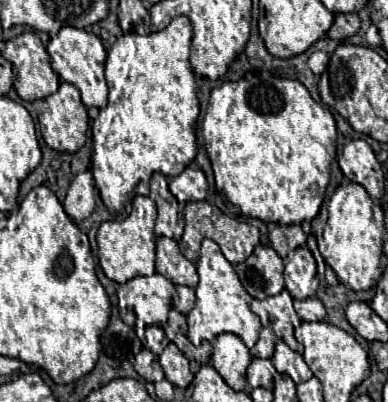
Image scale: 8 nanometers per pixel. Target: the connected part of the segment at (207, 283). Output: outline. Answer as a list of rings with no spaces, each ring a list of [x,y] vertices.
[[[205,238],[201,244],[201,256],[197,262],[197,272],[199,272],[199,284],[195,288],[197,302],[195,302],[193,310],[187,314],[187,322],[189,322],[187,336],[189,336],[189,340],[195,346],[199,346],[201,340],[209,340],[209,332],[213,336],[223,334],[223,332],[231,332],[231,334],[237,334],[249,348],[253,348],[257,338],[259,338],[259,332],[261,332],[261,320],[249,308],[253,298],[241,286],[233,266],[221,254],[219,246],[209,238]]]

